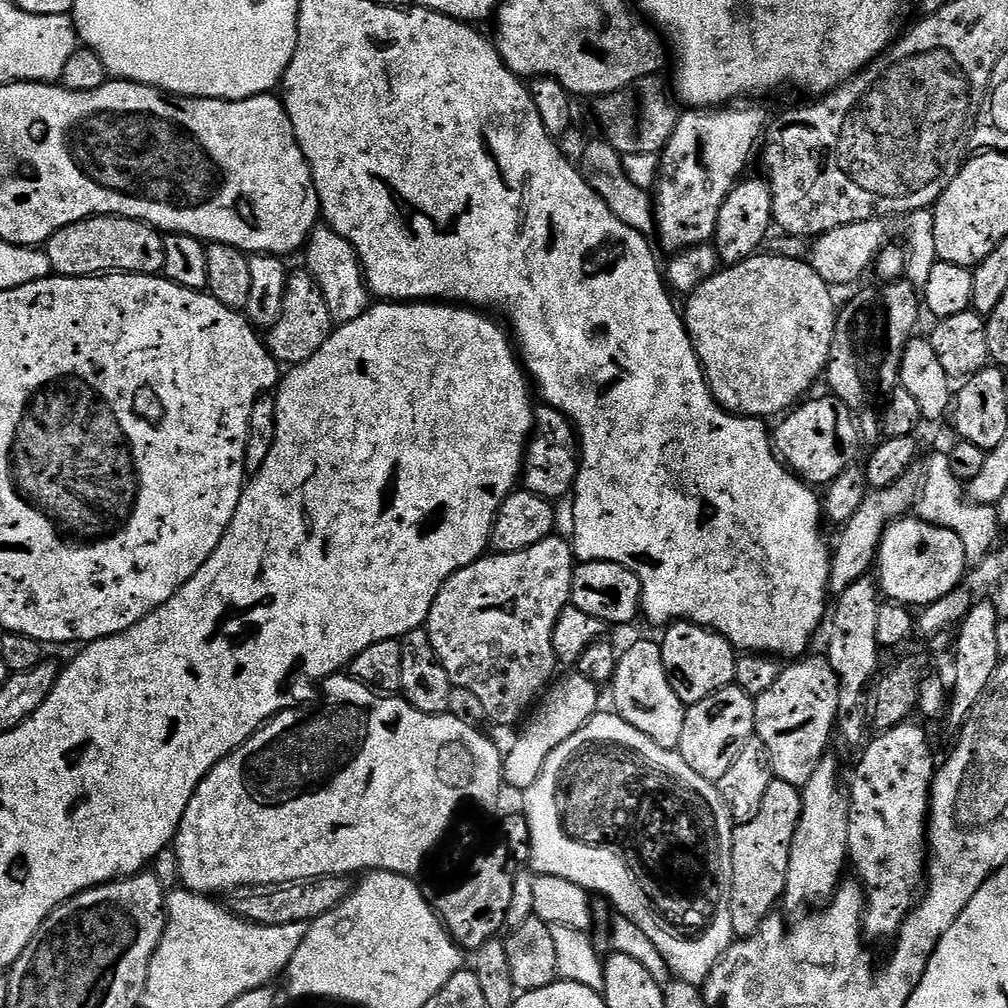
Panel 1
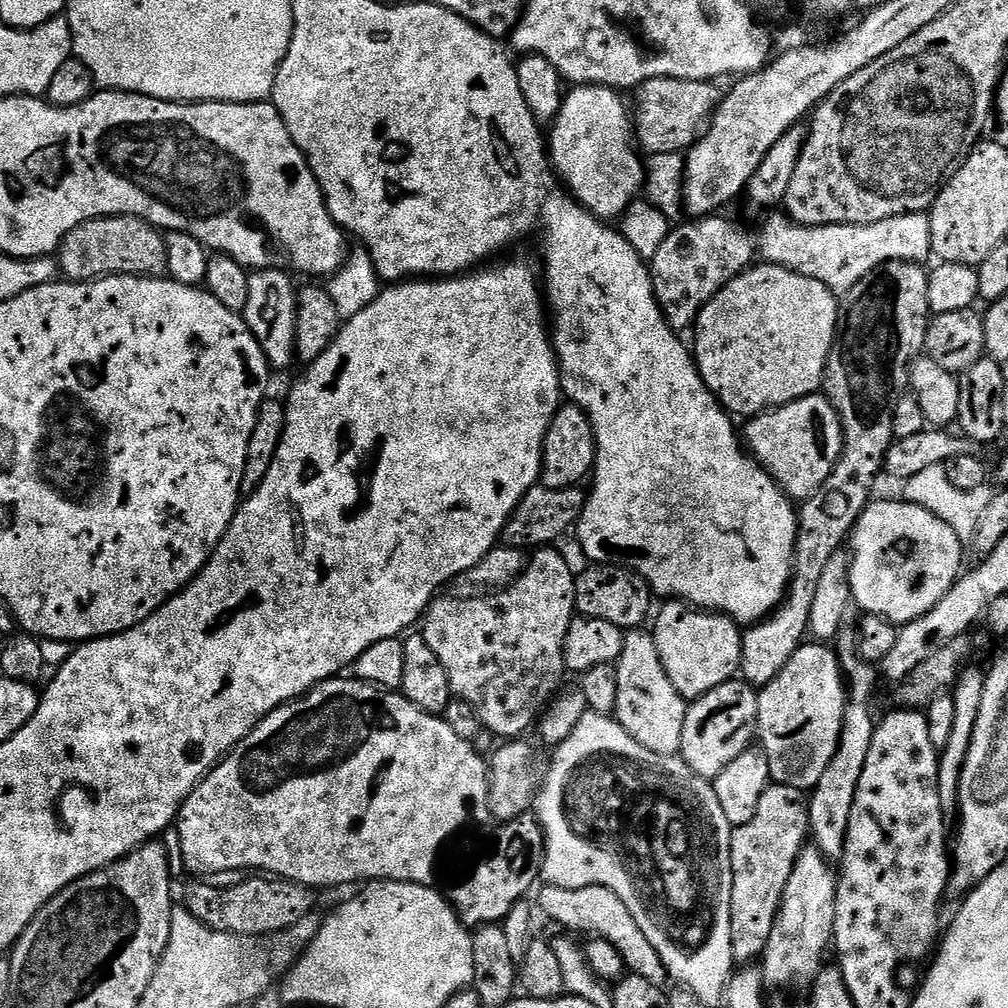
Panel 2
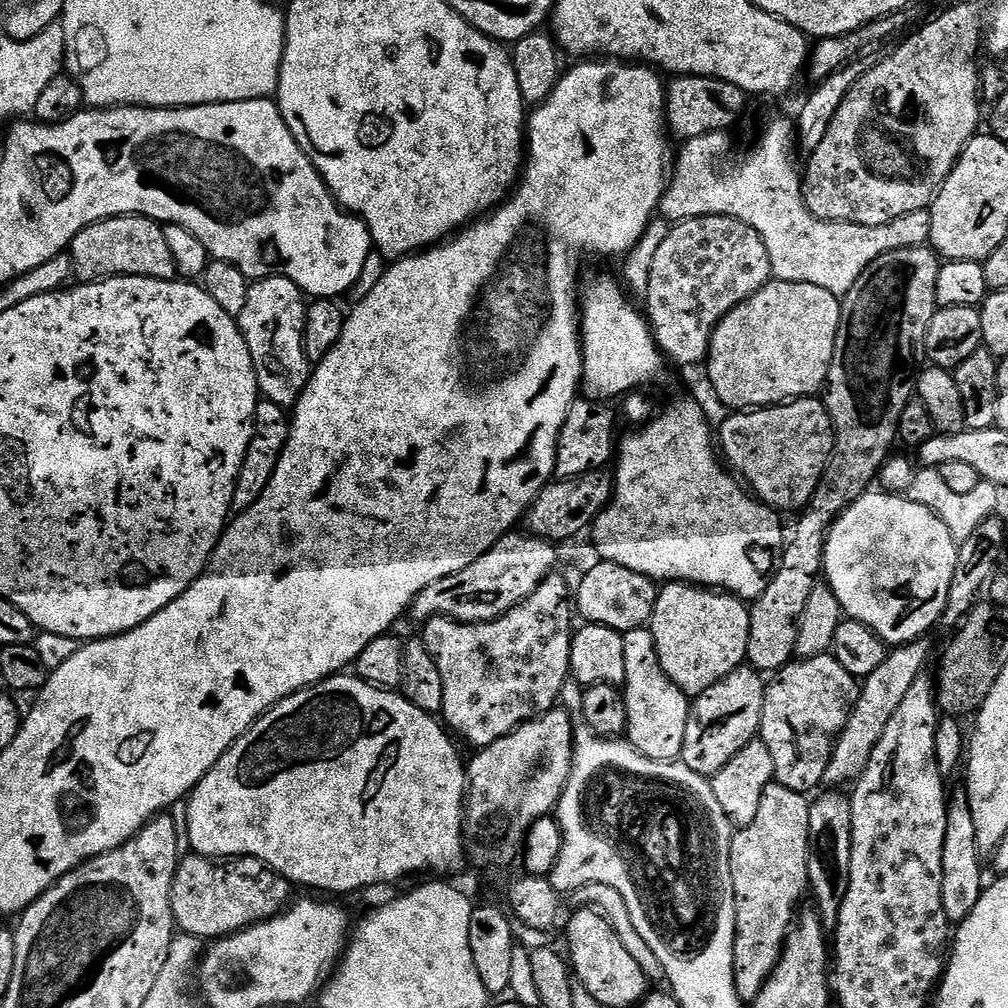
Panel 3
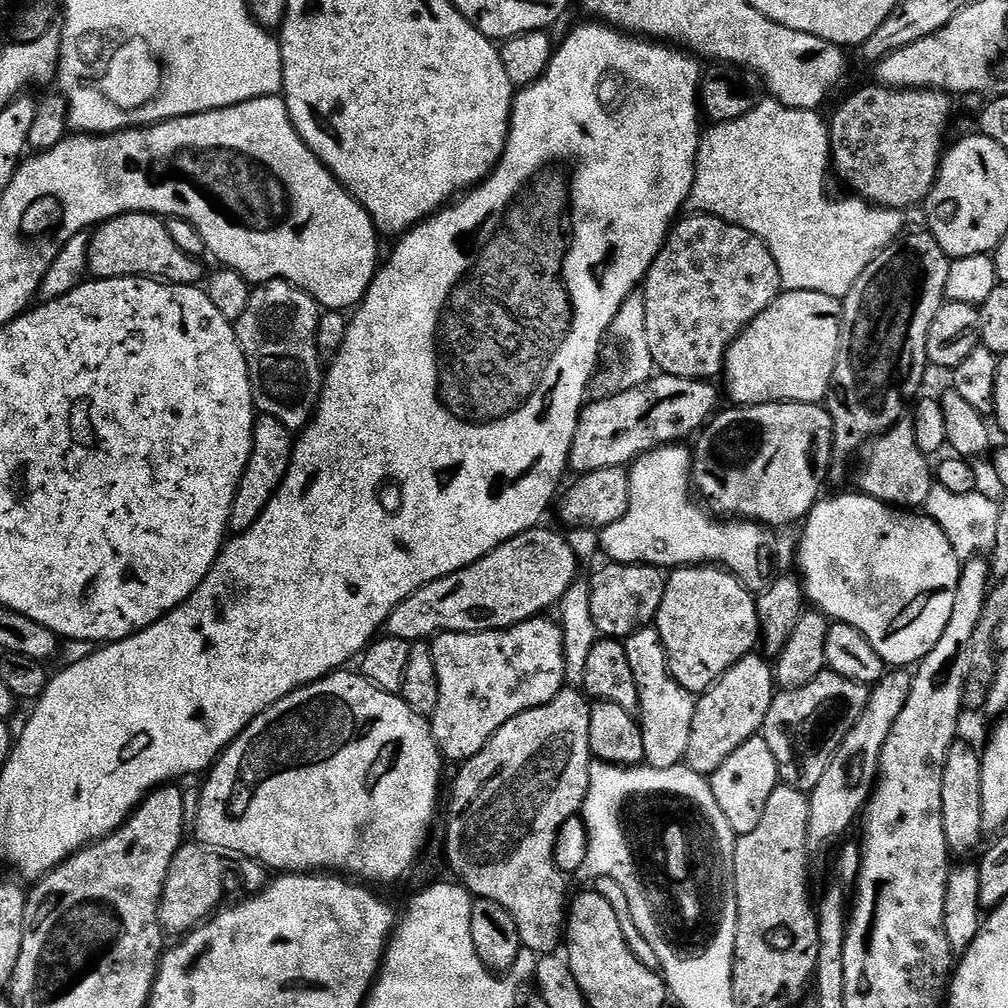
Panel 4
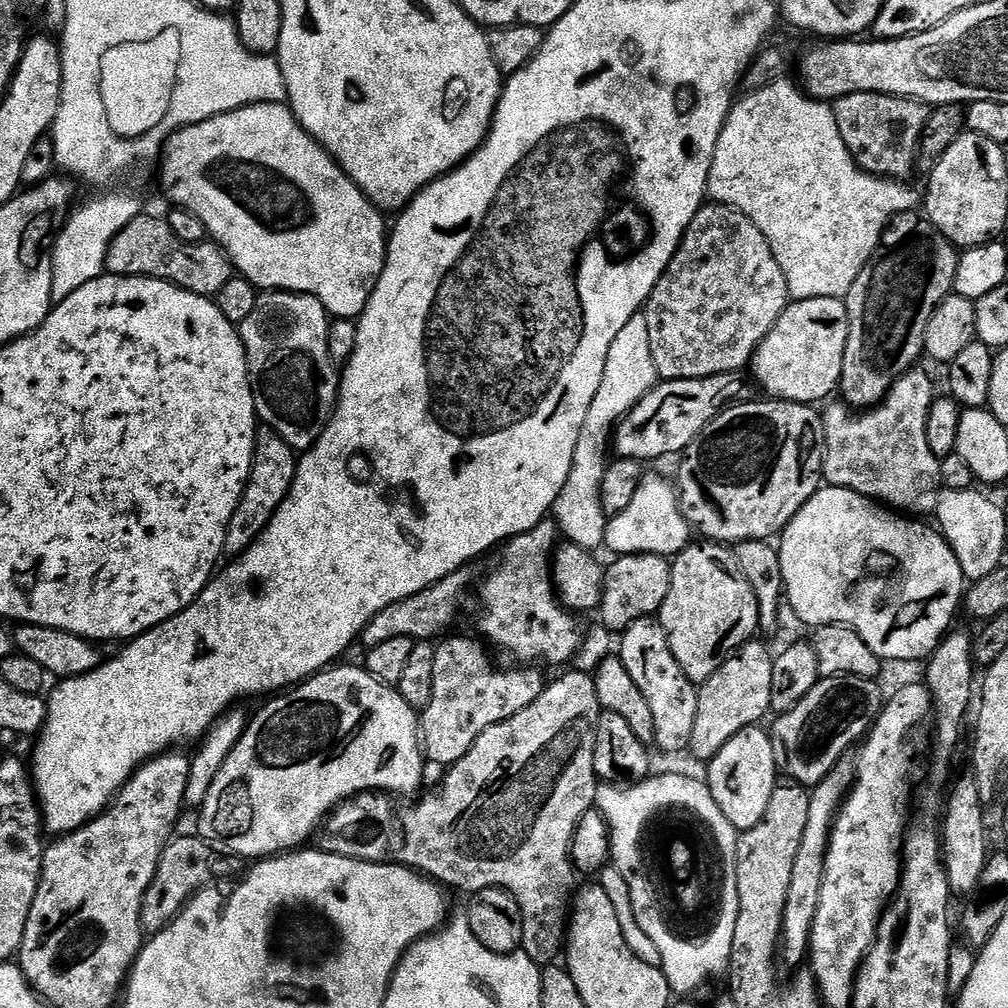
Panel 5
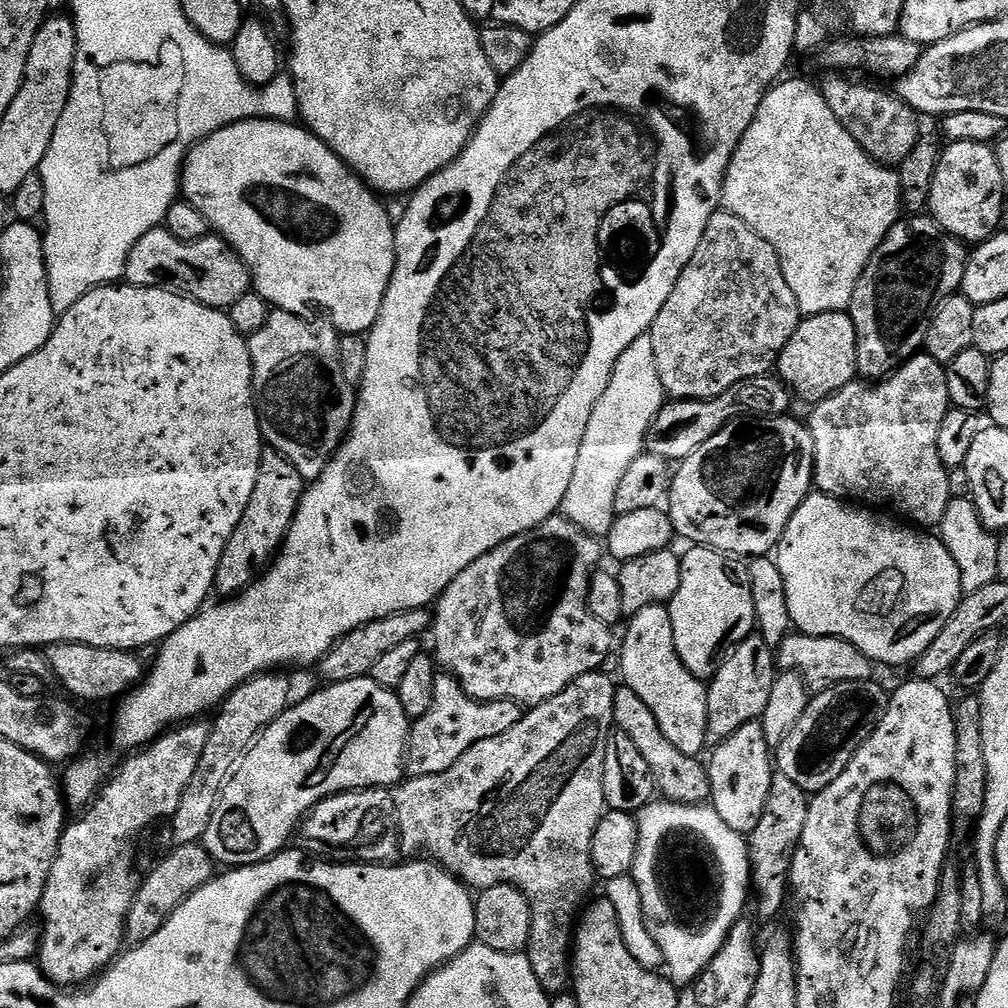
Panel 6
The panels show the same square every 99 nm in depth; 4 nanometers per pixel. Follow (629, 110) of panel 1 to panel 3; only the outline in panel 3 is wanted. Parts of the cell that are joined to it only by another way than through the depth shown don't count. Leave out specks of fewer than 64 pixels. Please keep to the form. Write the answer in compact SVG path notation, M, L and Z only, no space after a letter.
M676 76L673 81L666 88L666 128L671 135L673 132L677 136L677 141L693 140L711 132L728 132L743 118L748 108L749 93L725 80L713 76Z

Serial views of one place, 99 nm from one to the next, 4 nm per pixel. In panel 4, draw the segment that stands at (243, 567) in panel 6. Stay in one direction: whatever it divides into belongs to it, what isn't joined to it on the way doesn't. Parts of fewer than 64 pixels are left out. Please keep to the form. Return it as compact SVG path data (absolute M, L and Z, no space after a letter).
M257 415L256 425L252 431L252 453L228 515L228 527L233 533L239 534L254 526L262 510L270 506L270 498L274 498L290 470L293 447L293 429L282 426L282 422L278 422L278 418L273 416Z

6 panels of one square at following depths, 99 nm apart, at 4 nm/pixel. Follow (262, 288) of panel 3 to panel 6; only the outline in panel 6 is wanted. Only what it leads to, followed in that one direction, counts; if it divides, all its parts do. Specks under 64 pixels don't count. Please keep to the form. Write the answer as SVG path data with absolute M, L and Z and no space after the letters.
M269 311L258 331L247 337L252 359L252 390L260 413L260 435L269 449L281 452L305 482L320 476L348 434L356 409L357 389L346 378L340 361L340 337L331 319L307 320L299 312Z

